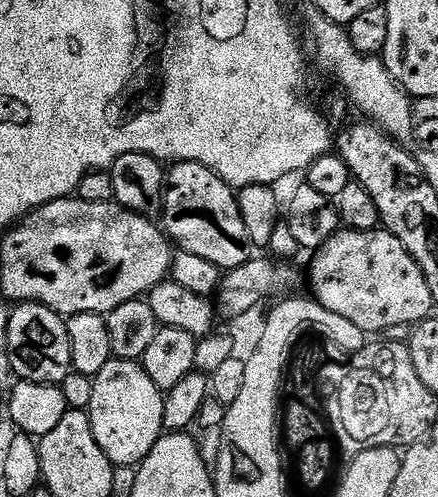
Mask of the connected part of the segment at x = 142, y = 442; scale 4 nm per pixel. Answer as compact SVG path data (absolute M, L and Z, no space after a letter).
M108 361L102 371L92 378L94 383L94 396L90 398L90 407L86 410L90 419L90 427L94 431L94 439L98 439L98 447L110 458L113 466L139 466L147 459L150 451L154 451L154 443L165 432L162 411L164 410L164 393L146 375L143 364L134 361Z

